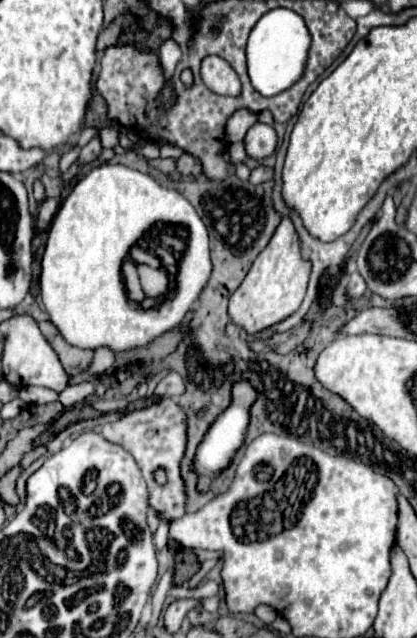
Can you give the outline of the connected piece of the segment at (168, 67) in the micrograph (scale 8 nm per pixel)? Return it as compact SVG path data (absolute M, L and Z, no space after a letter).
M167 39L167 41L163 41L159 45L159 57L161 57L161 65L163 65L163 71L165 71L165 77L171 79L173 69L175 69L175 65L181 59L181 47L173 39Z

